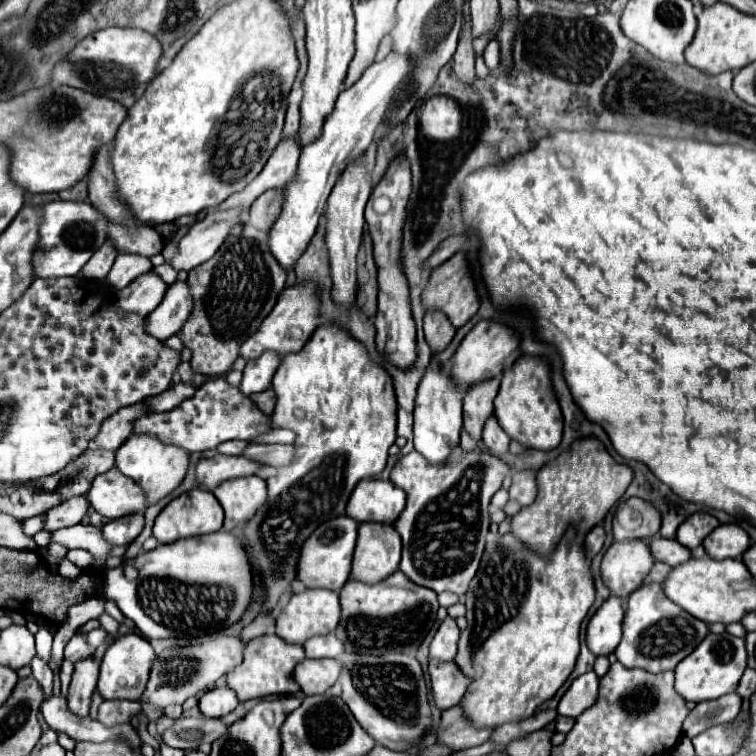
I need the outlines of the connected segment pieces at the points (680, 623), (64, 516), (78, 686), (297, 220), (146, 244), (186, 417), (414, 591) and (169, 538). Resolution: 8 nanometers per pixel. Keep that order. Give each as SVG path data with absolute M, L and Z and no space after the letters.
M648 583L636 589L626 603L624 635L614 655L624 667L638 667L650 673L662 673L676 667L678 661L688 657L700 641L710 633L708 625L694 619L664 595L662 583Z
M86 495L80 497L72 497L66 503L50 509L46 513L46 531L56 531L56 529L64 529L64 527L72 527L78 525L82 521L82 517L86 515L90 507L90 501Z
M86 657L74 663L74 675L68 689L68 707L72 713L86 717L90 707L90 695L96 689L98 679L98 663L94 657Z
M388 53L386 59L370 65L362 77L346 91L340 93L334 111L324 123L322 137L310 145L306 145L300 153L298 163L298 175L296 179L284 187L284 205L278 221L272 225L268 235L268 245L276 261L284 269L292 269L298 261L298 257L308 247L312 235L316 233L318 221L326 209L326 199L340 175L340 171L360 153L364 153L370 143L374 141L374 135L378 131L378 125L384 119L386 107L396 93L398 85L410 75L412 69L412 57L402 53Z
M108 221L108 239L114 241L118 253L152 257L164 249L164 237L152 227L122 227Z
M214 377L204 383L194 397L186 399L172 411L166 413L150 413L140 417L134 423L134 433L150 433L158 435L164 443L172 443L184 447L186 451L208 451L216 449L220 443L230 439L244 439L252 441L254 437L272 431L270 417L264 415L256 403L246 397L238 387L232 387L226 377Z
M402 571L392 573L382 583L366 585L348 581L340 591L342 617L336 627L336 637L346 645L348 653L384 655L388 651L416 651L436 621L436 593L412 583Z
M192 489L172 499L162 509L162 513L156 517L156 523L154 523L154 537L158 539L158 543L172 543L182 537L216 533L218 529L222 529L222 523L224 523L224 515L222 515L222 505L218 503L218 499L210 491Z

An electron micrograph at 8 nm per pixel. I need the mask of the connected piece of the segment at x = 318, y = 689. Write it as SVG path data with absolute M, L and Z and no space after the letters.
M304 659L294 669L294 681L304 695L322 695L338 681L340 671L338 659Z

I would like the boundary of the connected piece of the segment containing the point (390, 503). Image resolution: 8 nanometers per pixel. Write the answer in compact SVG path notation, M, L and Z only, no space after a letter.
M364 479L352 491L346 505L346 515L356 519L358 523L374 521L392 525L402 513L404 505L406 505L404 491L394 487L390 481Z

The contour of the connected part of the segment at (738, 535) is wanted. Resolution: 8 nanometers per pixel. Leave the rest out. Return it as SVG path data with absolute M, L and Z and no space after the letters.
M734 523L718 525L702 543L706 555L712 559L740 559L748 545L748 533Z

